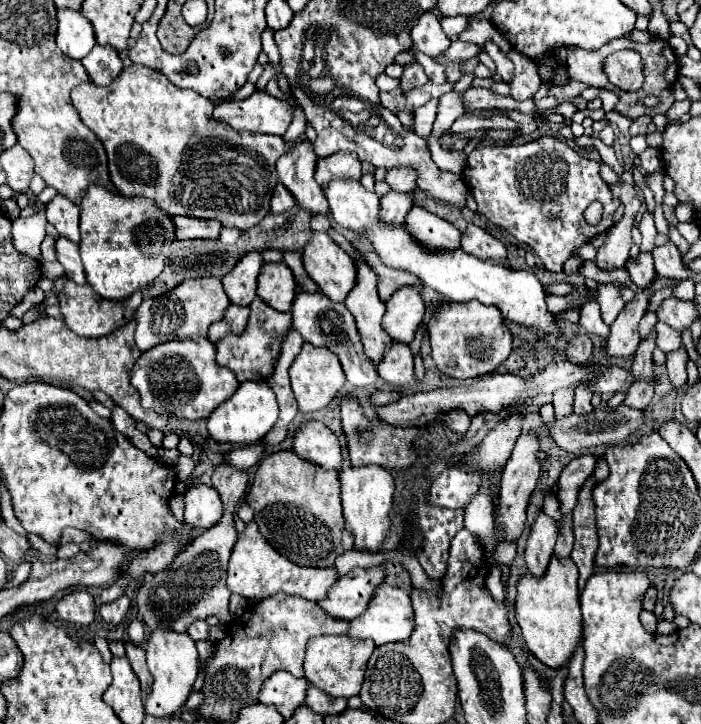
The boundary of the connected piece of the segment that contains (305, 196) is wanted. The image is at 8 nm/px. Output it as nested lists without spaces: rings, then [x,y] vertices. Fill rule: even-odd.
[[[306,140],[298,148],[292,148],[288,154],[284,154],[276,164],[280,182],[290,190],[296,204],[312,216],[328,212],[324,190],[314,180],[316,160],[318,158],[314,156],[312,144]]]

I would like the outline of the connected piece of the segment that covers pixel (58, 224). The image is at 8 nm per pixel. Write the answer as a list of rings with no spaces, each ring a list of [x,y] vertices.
[[[60,194],[54,200],[50,200],[46,206],[48,222],[60,232],[60,236],[64,236],[72,242],[80,242],[78,216],[80,216],[80,208],[72,200],[68,200]]]

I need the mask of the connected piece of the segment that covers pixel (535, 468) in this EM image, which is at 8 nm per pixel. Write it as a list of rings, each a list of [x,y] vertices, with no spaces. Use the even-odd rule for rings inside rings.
[[[524,432],[520,434],[520,438],[516,440],[514,452],[504,468],[502,474],[502,484],[500,484],[500,508],[496,514],[496,520],[500,522],[502,532],[496,532],[496,540],[516,540],[522,530],[524,530],[524,522],[526,522],[526,508],[530,502],[530,494],[536,488],[538,482],[538,474],[540,474],[540,460],[538,460],[538,452],[540,452],[540,436],[536,432]]]

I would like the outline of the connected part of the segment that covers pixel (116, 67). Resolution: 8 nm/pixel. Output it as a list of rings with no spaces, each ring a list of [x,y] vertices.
[[[100,44],[94,46],[94,50],[82,60],[82,64],[84,64],[88,76],[100,86],[110,84],[124,68],[120,54],[114,48],[102,48]]]

